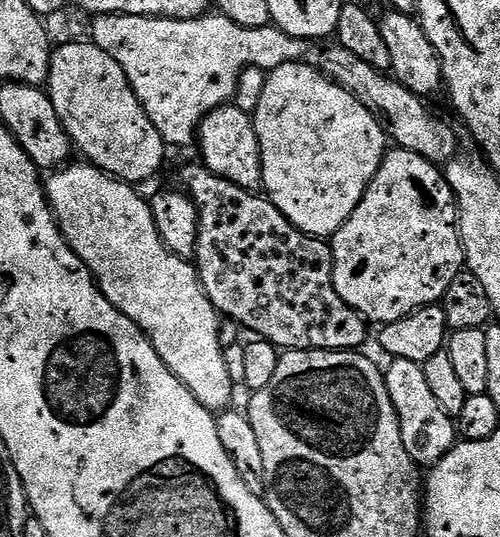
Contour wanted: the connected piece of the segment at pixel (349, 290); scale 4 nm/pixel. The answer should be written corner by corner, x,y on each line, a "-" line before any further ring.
399,149
385,154
354,213
350,213
347,221
331,236
330,246
334,289
338,289
338,297
372,325
393,323
420,307
439,304
446,289
450,289
450,281
466,267
456,198
452,187
444,180
443,170
426,157
418,157
418,153

